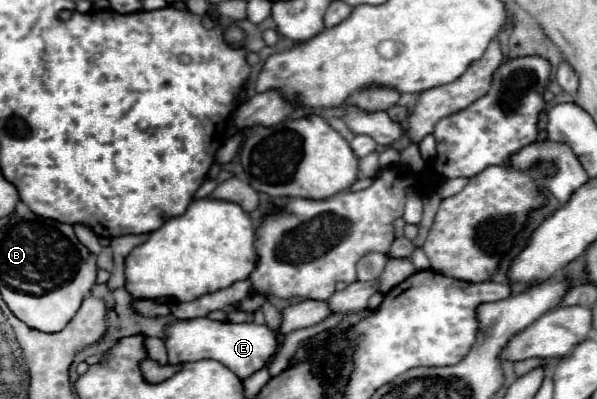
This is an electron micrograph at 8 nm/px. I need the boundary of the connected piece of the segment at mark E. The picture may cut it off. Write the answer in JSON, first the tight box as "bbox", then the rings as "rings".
{"bbox":[165,317,277,379],"rings":[[[209,317],[197,319],[183,319],[165,325],[165,349],[169,355],[169,363],[187,363],[187,361],[201,361],[201,359],[215,359],[229,367],[239,379],[249,377],[251,373],[259,371],[265,361],[277,349],[277,337],[273,329],[265,323],[229,323],[229,321],[213,321]]]}

